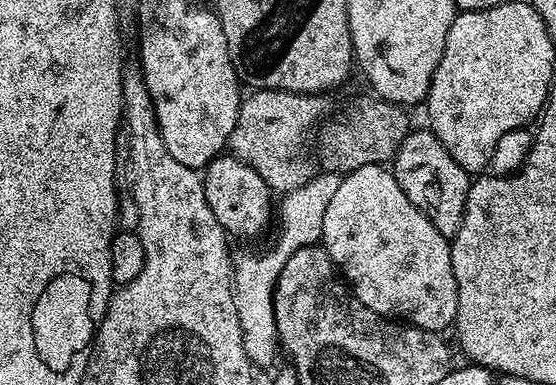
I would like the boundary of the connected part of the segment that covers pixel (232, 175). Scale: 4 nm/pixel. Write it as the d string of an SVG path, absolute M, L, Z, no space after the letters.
M221 155L212 160L203 170L202 180L206 191L206 203L214 211L214 219L224 228L224 232L236 237L256 237L274 217L274 197L268 190L265 174L251 169L237 157Z

